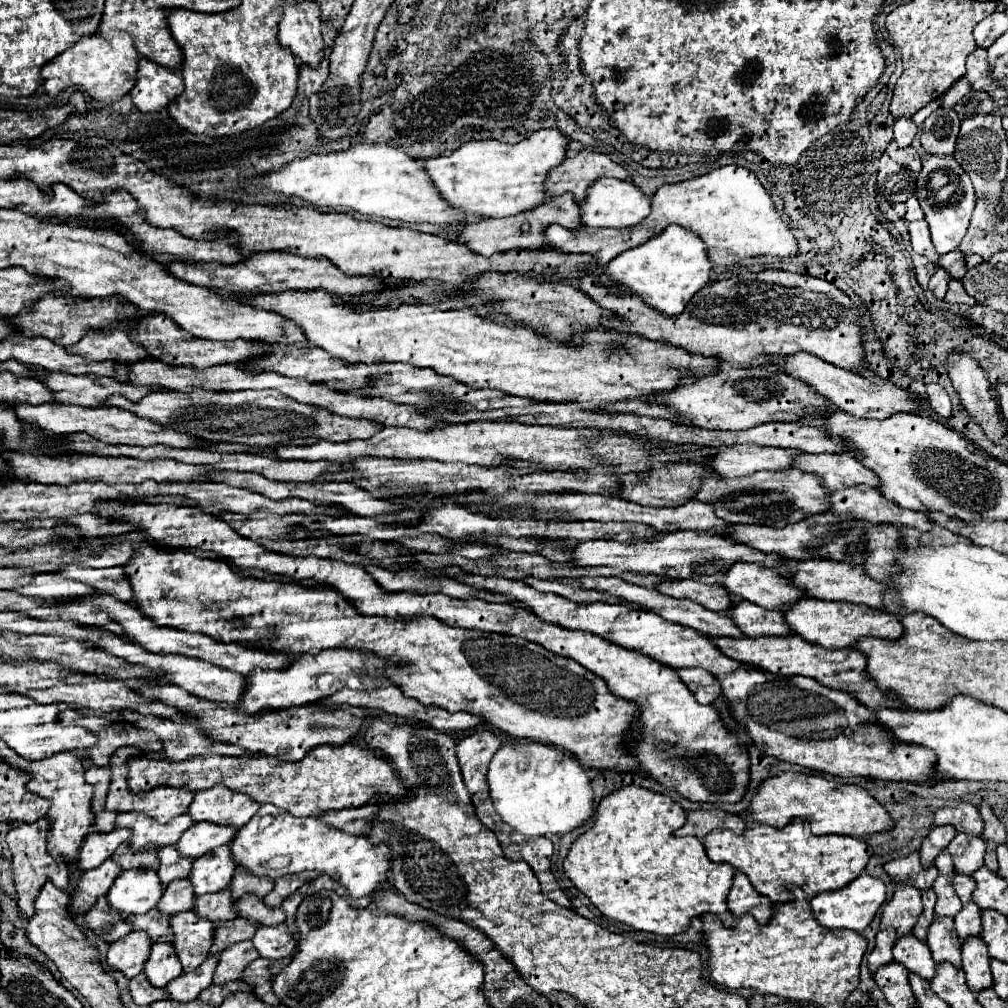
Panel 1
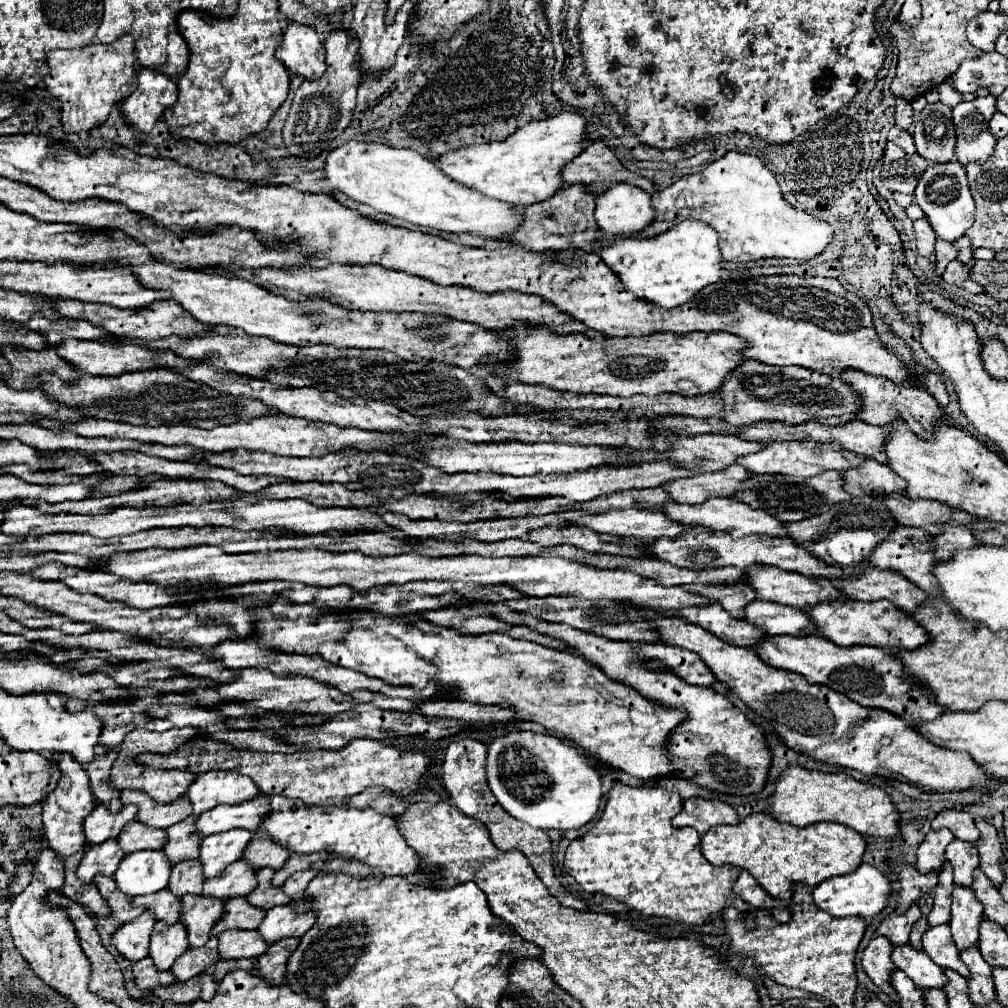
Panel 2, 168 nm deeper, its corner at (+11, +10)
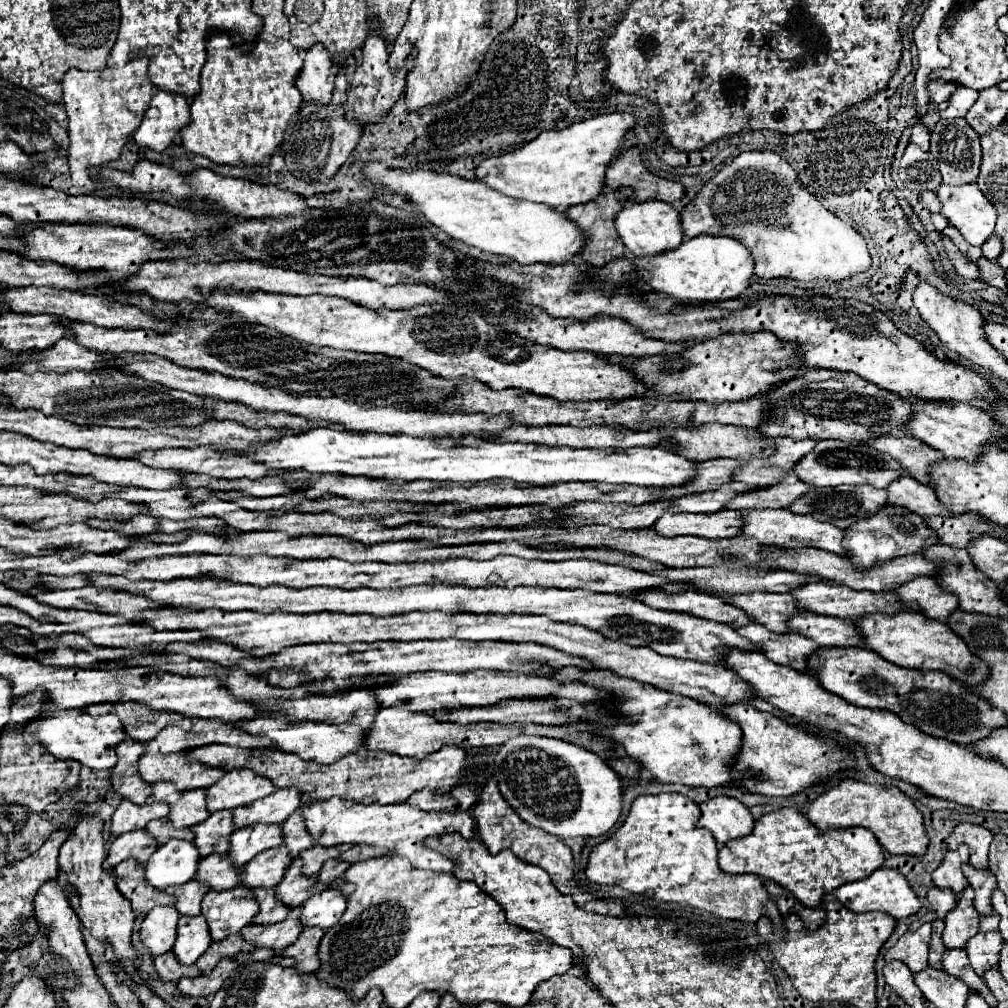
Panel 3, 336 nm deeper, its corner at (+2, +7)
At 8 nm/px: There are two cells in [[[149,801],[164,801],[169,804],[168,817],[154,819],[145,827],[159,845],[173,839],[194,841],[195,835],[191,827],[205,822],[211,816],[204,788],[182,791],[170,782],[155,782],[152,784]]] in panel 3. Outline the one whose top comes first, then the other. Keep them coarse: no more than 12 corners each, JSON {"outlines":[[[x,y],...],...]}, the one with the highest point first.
{"outlines":[[[170,782],[152,784],[149,801],[169,804],[176,829],[211,816],[204,788],[182,791]],[[167,817],[145,829],[164,845],[173,839],[194,841],[191,828],[176,829]]]}

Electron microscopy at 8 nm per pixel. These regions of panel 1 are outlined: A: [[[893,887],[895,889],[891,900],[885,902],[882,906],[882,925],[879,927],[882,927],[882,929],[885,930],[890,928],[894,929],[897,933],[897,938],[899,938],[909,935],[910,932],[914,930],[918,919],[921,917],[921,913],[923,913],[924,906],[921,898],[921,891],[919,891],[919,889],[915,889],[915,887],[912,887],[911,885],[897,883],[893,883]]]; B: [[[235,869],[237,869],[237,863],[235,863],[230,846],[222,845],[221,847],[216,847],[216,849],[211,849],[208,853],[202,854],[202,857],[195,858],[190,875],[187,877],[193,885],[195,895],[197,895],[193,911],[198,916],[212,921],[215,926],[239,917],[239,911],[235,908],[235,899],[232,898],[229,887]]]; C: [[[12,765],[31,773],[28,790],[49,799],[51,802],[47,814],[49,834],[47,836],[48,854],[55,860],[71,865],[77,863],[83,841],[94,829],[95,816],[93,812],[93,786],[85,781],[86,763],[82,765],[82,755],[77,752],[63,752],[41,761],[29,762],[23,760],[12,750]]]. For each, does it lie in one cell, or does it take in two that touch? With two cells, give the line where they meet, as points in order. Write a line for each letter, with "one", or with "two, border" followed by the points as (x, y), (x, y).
A: one
B: two, border (228, 887), (226, 886), (220, 890), (197, 896)
C: one

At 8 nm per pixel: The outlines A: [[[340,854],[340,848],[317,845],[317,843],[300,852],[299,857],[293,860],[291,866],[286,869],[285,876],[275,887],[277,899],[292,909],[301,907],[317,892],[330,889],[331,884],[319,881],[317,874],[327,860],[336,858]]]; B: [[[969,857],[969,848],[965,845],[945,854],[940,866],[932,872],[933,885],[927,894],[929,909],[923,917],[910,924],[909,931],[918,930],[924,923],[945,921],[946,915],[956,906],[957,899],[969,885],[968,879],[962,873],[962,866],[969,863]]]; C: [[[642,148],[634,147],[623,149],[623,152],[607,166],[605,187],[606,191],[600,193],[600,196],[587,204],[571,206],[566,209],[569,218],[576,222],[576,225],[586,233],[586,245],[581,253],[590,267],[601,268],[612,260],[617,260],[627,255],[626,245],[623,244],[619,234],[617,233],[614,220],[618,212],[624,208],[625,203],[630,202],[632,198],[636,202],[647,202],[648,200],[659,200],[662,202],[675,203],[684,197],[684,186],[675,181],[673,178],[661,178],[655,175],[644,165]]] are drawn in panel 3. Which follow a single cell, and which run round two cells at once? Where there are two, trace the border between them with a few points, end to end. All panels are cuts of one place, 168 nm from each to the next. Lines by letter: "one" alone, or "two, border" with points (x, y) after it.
A: two, border (298, 857), (302, 860), (301, 870), (306, 875), (312, 874), (316, 877)
B: two, border (933, 885), (941, 889), (949, 889), (956, 899)
C: two, border (606, 190), (614, 190), (624, 186), (632, 191), (633, 197)

